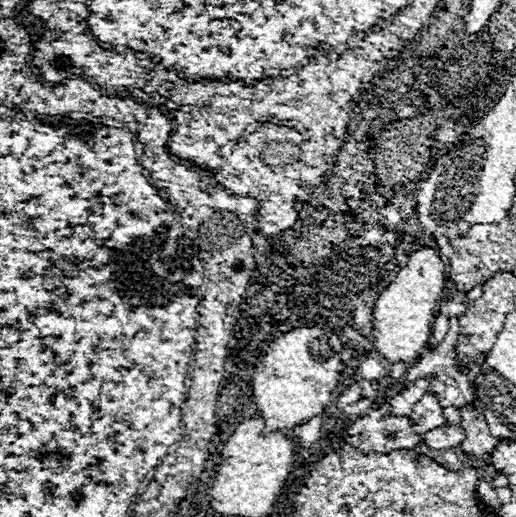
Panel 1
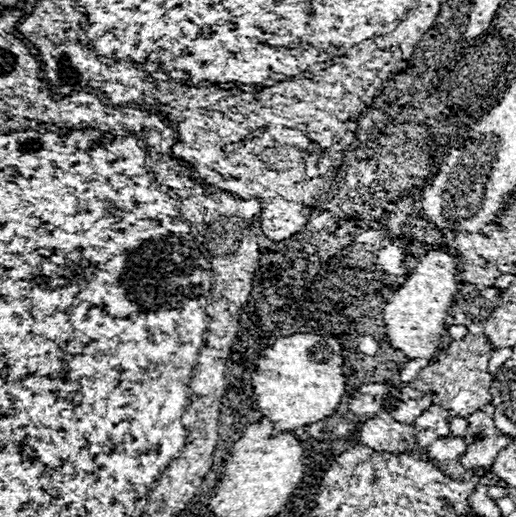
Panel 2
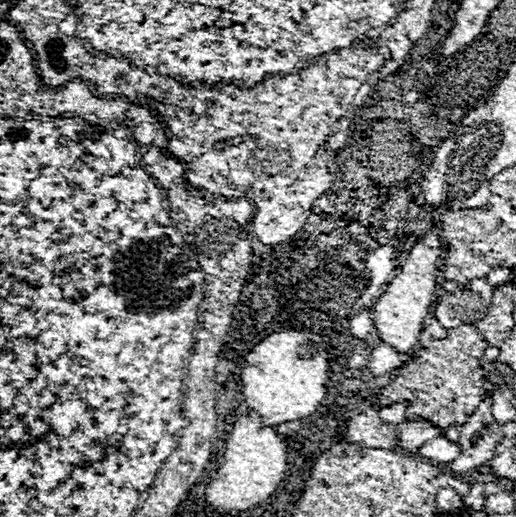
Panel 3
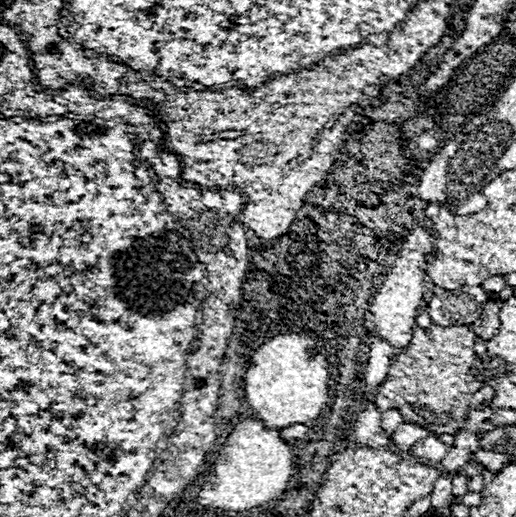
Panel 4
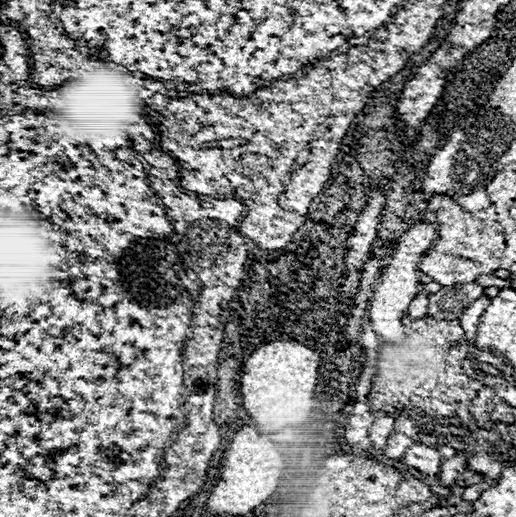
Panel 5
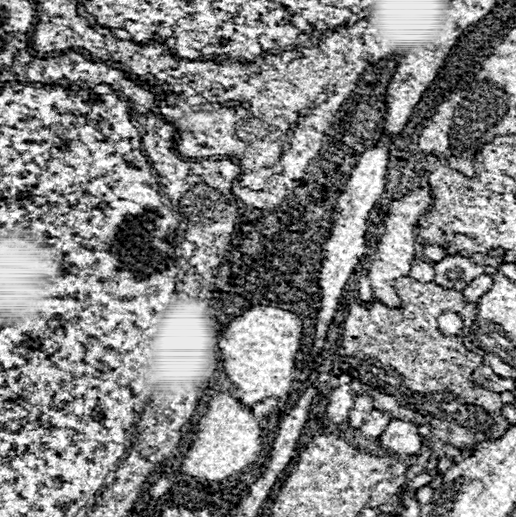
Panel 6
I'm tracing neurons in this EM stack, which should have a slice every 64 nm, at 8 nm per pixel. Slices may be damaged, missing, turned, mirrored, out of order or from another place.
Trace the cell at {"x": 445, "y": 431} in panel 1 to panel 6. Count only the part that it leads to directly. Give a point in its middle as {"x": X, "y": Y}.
{"x": 400, "y": 437}

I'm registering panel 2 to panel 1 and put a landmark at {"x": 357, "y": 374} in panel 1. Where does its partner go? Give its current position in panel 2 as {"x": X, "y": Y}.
{"x": 367, "y": 377}

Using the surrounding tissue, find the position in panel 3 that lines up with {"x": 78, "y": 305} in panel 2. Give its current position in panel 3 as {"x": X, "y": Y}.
{"x": 69, "y": 305}

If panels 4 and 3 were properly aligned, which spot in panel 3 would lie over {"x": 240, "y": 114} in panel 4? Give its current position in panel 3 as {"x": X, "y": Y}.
{"x": 240, "y": 118}

